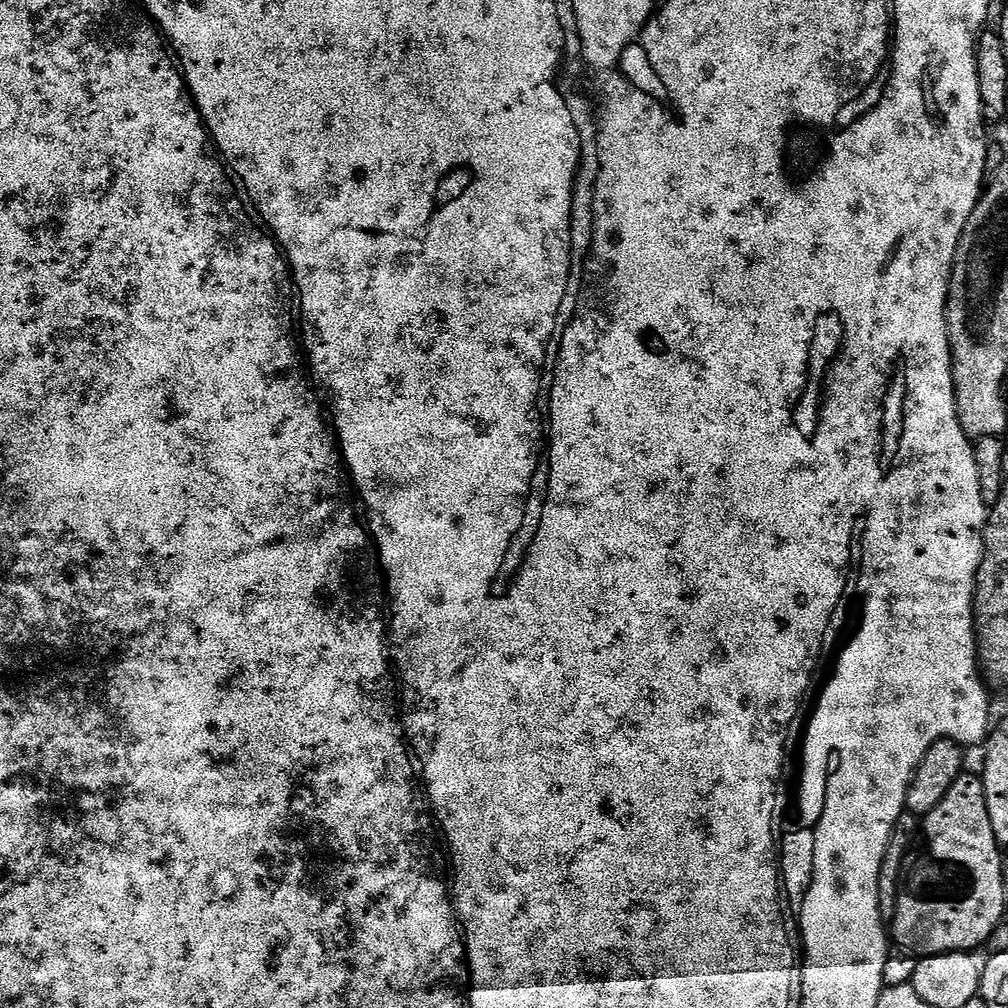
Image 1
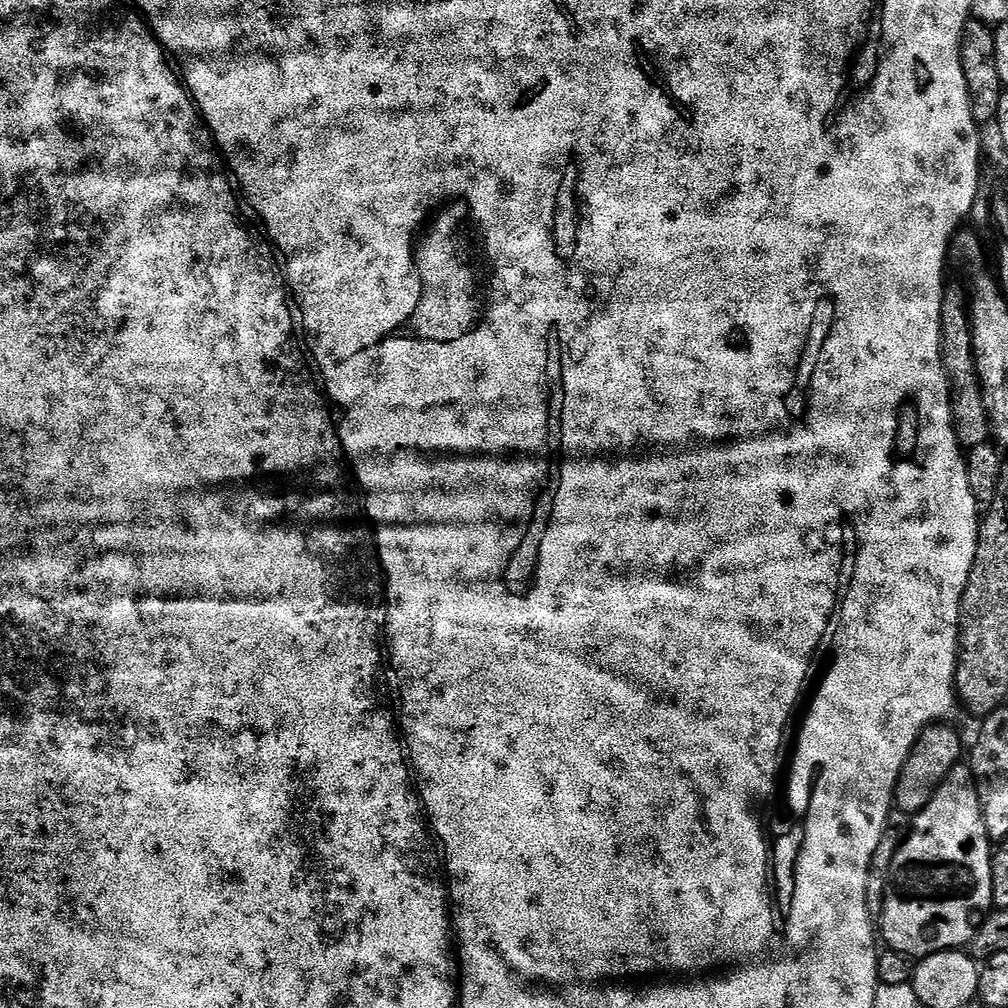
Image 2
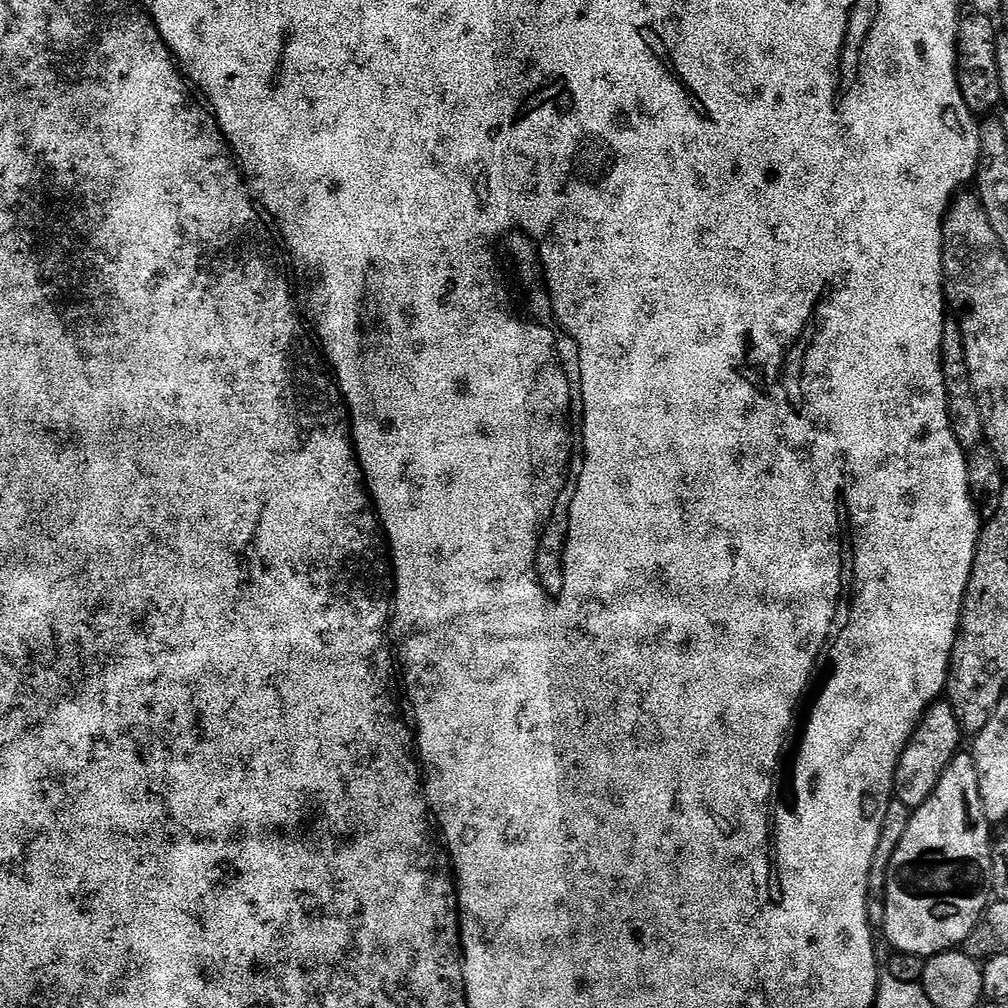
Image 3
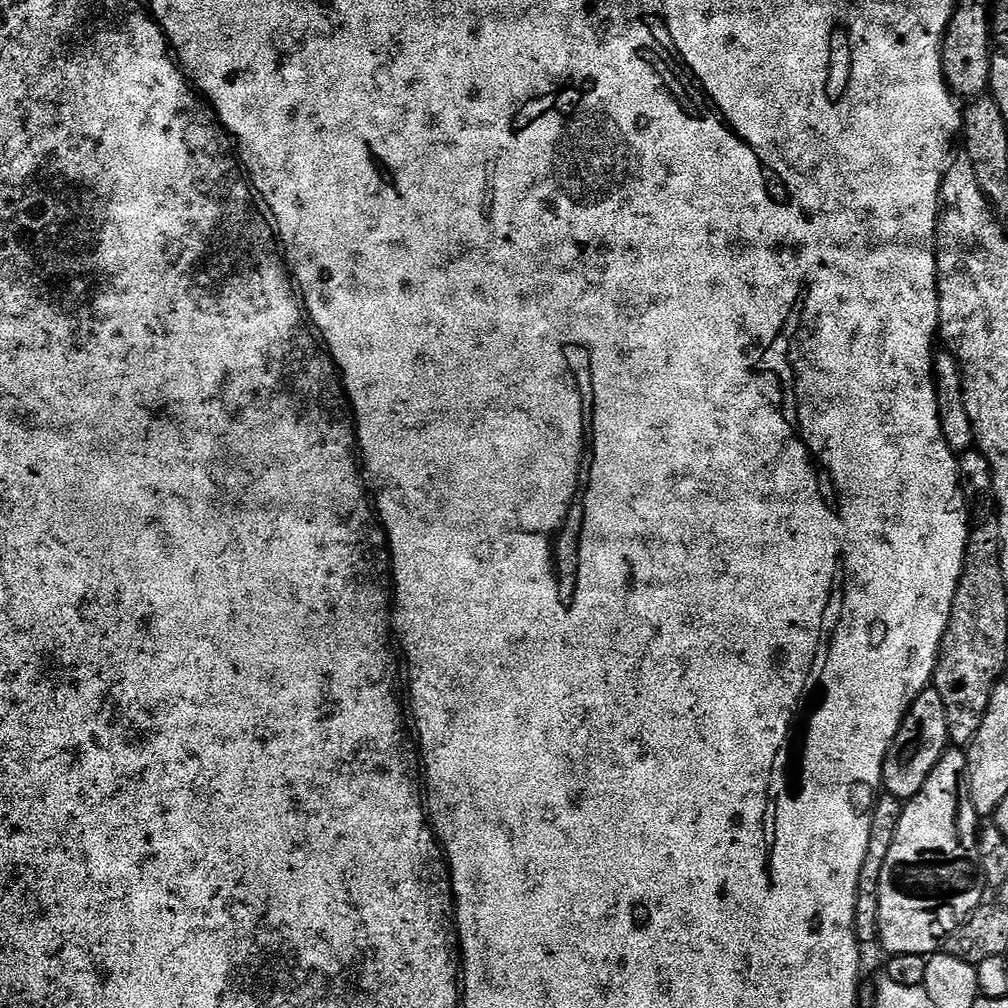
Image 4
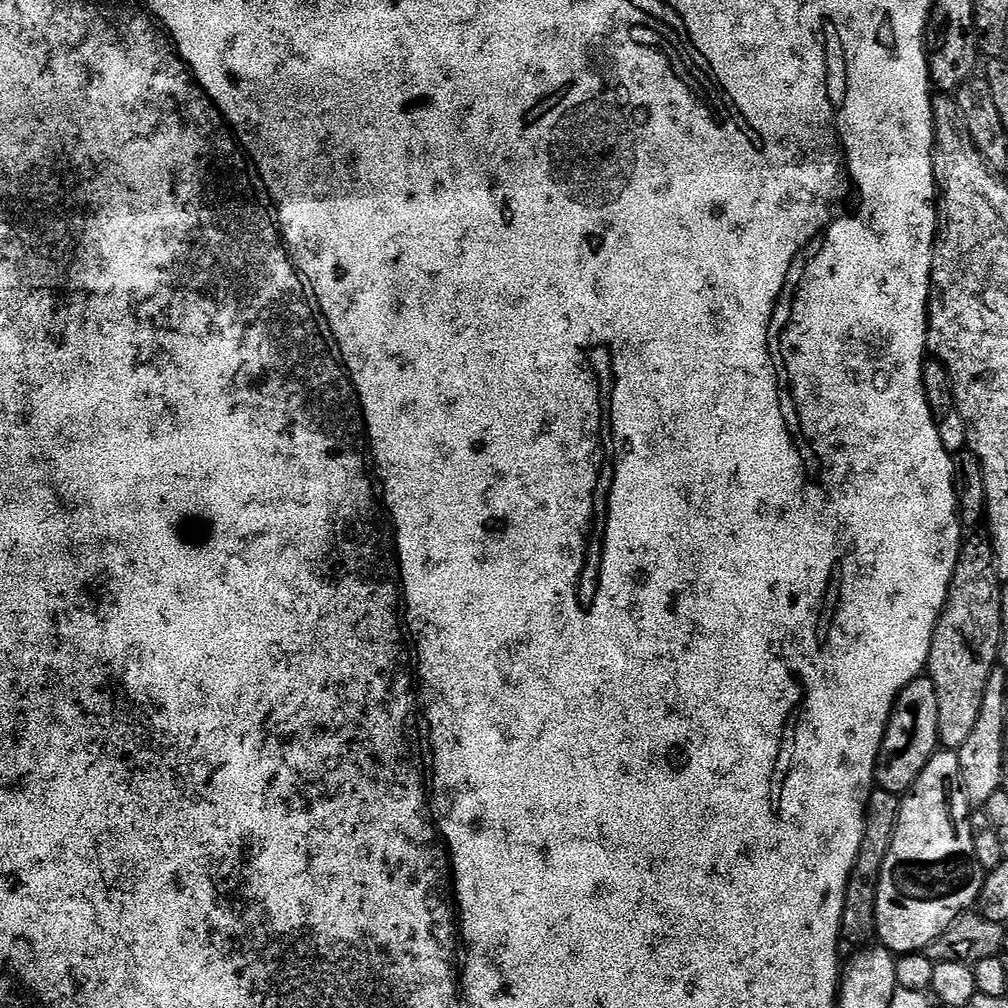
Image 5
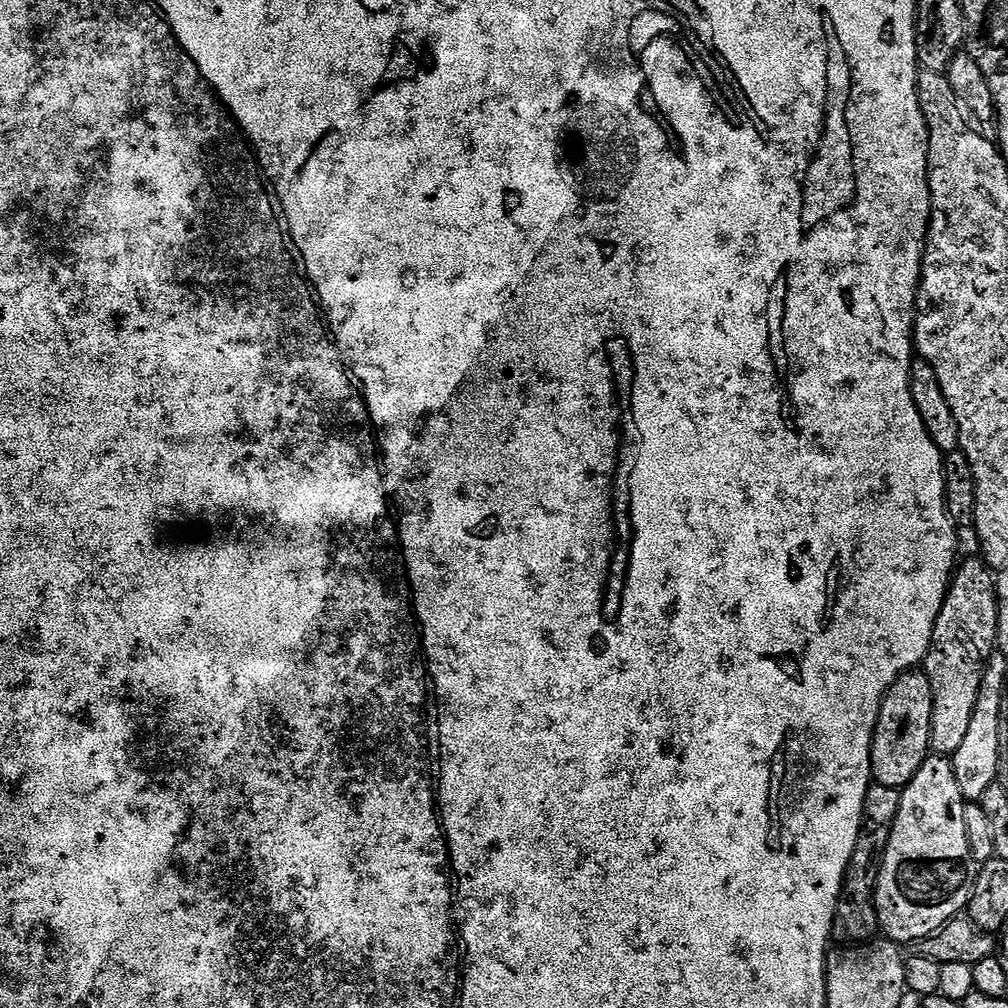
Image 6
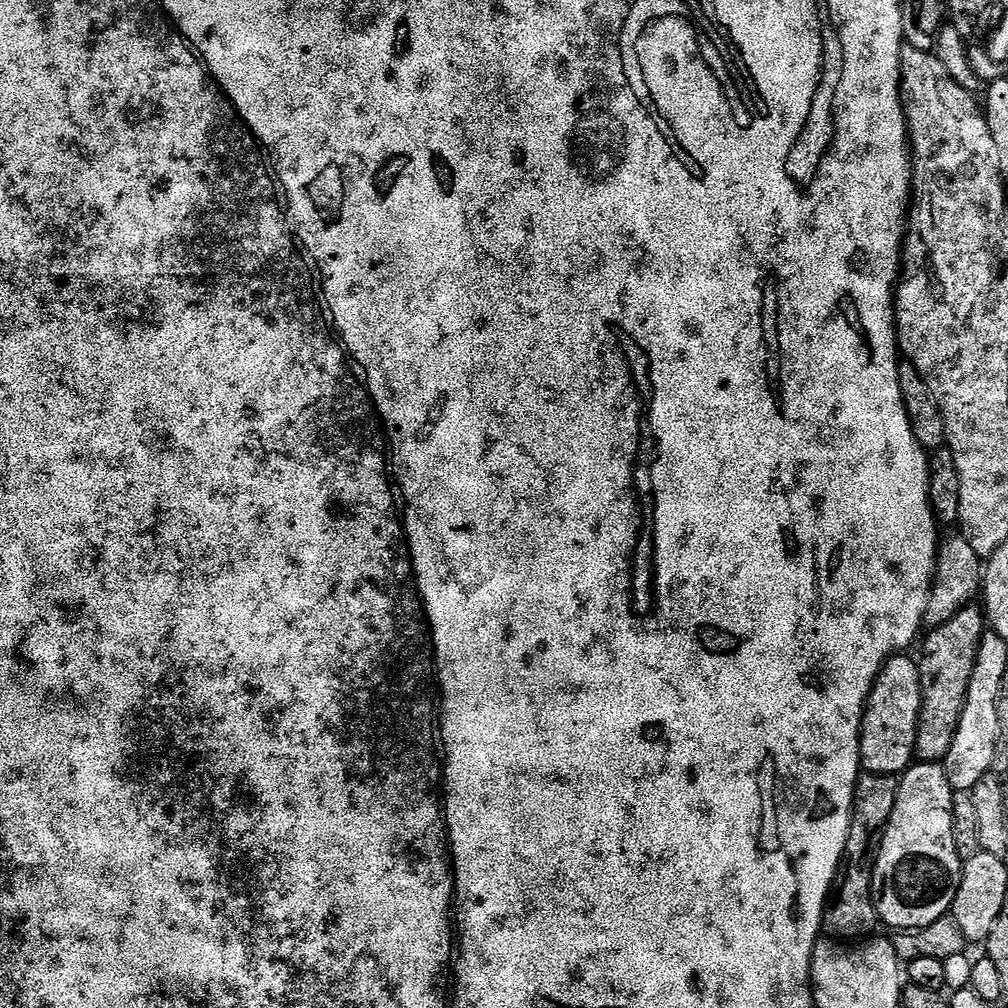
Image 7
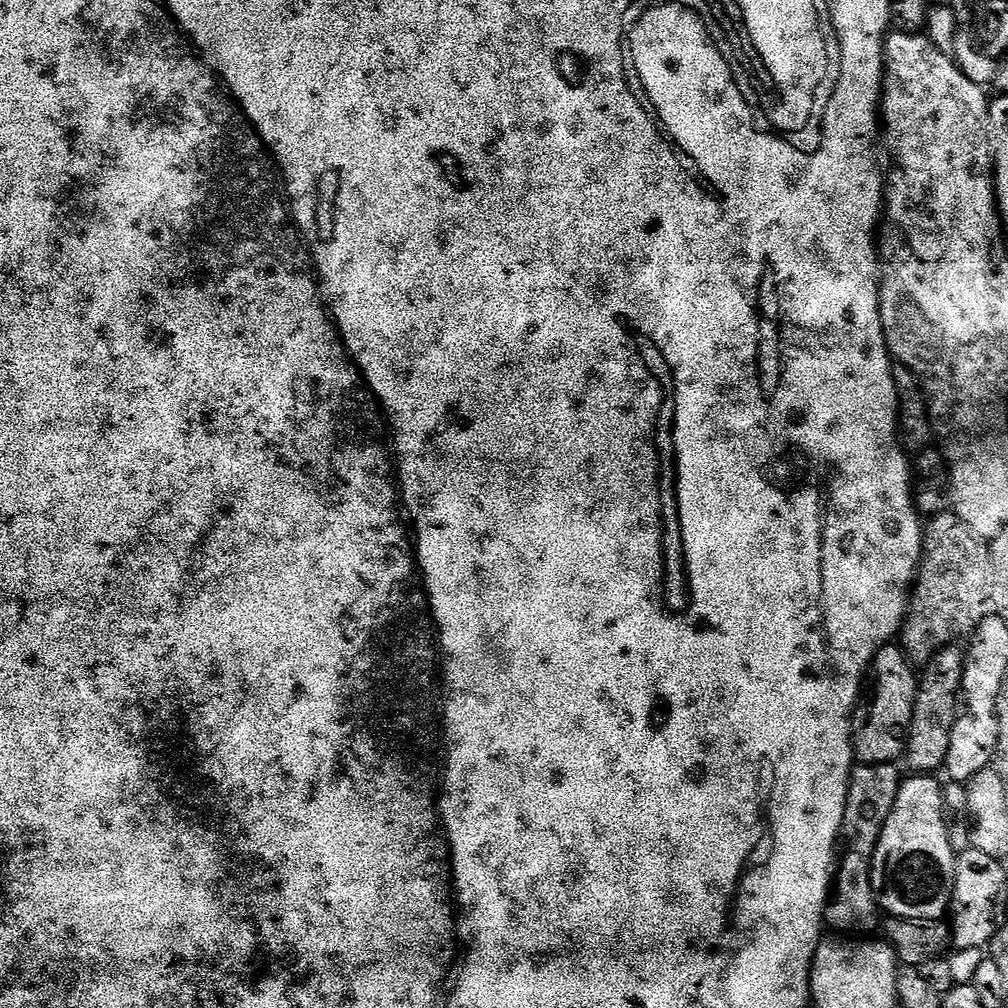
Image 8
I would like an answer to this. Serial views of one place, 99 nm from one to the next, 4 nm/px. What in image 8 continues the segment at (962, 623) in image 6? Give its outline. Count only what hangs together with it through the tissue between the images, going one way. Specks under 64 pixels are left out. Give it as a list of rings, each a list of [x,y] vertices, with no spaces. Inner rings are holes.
[[[956,646],[943,648],[937,656],[933,656],[923,665],[916,685],[914,714],[908,727],[908,739],[903,755],[913,773],[936,774],[943,769],[946,754],[950,750],[952,727],[956,725],[963,673],[964,652]]]

